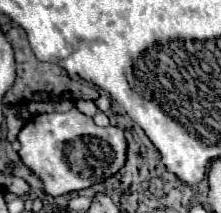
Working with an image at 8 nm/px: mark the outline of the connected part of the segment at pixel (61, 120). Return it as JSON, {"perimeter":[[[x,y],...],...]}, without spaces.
{"perimeter":[[[77,107],[67,113],[43,113],[31,117],[19,133],[19,157],[45,185],[45,193],[57,197],[93,187],[113,177],[125,165],[127,141],[119,127],[99,127]]]}

